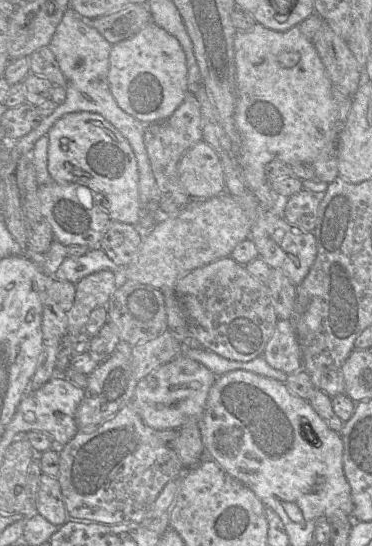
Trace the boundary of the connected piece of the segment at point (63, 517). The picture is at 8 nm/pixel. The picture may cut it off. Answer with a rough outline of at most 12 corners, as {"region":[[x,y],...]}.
{"region":[[41,473],[36,511],[60,527],[69,519],[57,479]]}

